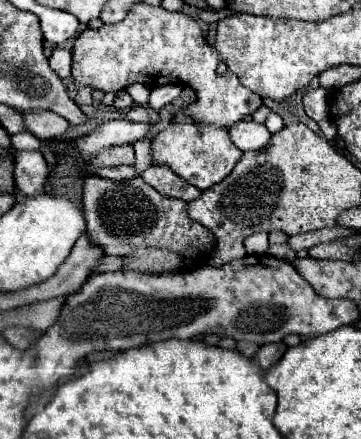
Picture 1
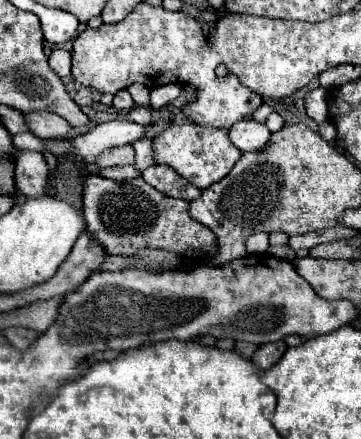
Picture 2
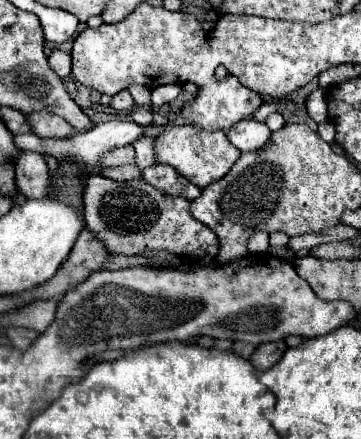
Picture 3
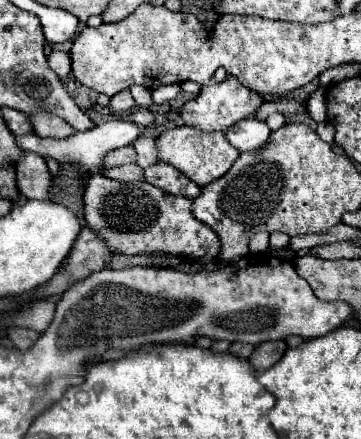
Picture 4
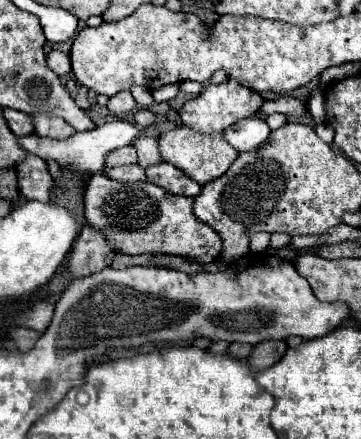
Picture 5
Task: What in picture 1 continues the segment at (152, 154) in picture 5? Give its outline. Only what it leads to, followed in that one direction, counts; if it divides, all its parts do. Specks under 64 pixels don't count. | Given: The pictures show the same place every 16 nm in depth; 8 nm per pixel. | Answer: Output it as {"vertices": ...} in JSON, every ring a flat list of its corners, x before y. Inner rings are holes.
{"vertices":[[148,140,148,146,142,144,142,142,136,142,136,164,134,168,142,174,148,166,152,166,152,148,150,148,150,140]]}

